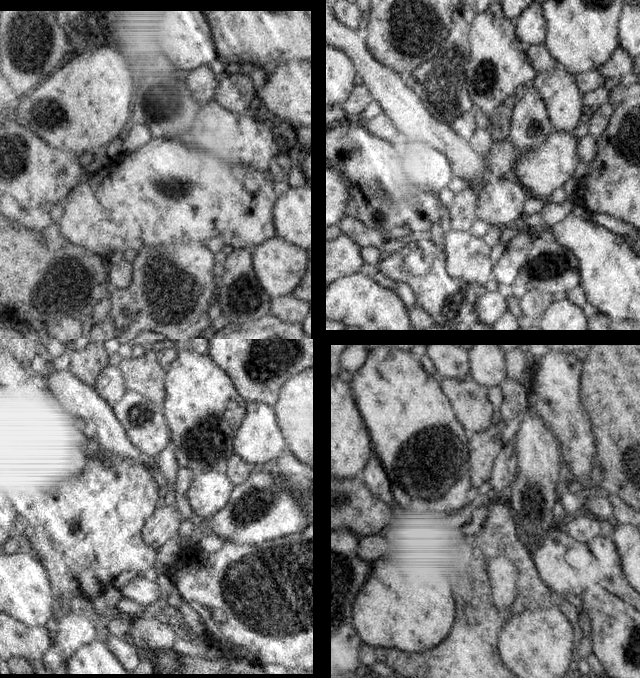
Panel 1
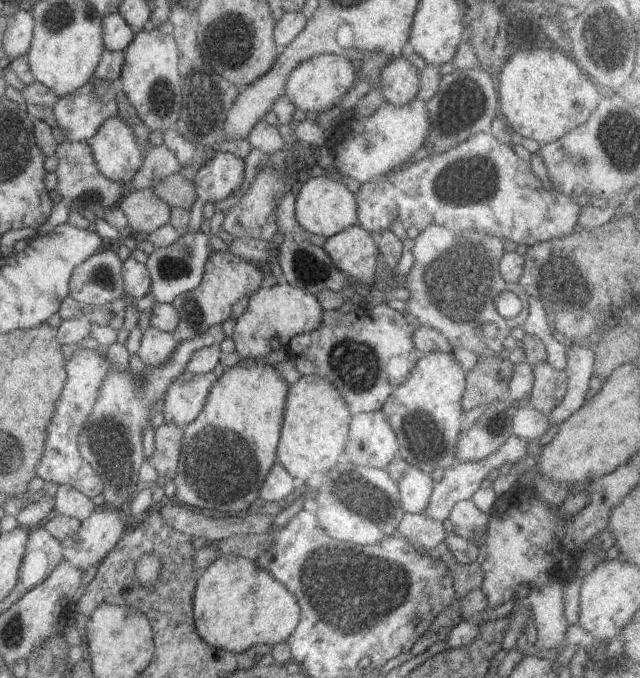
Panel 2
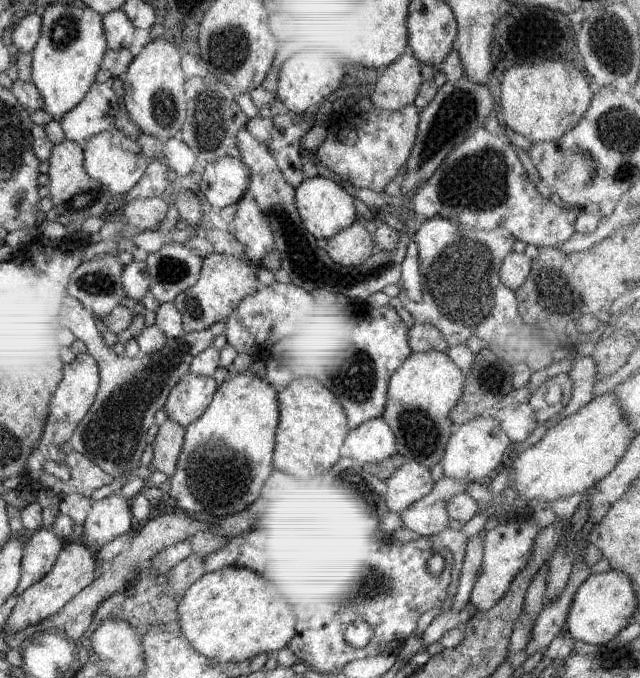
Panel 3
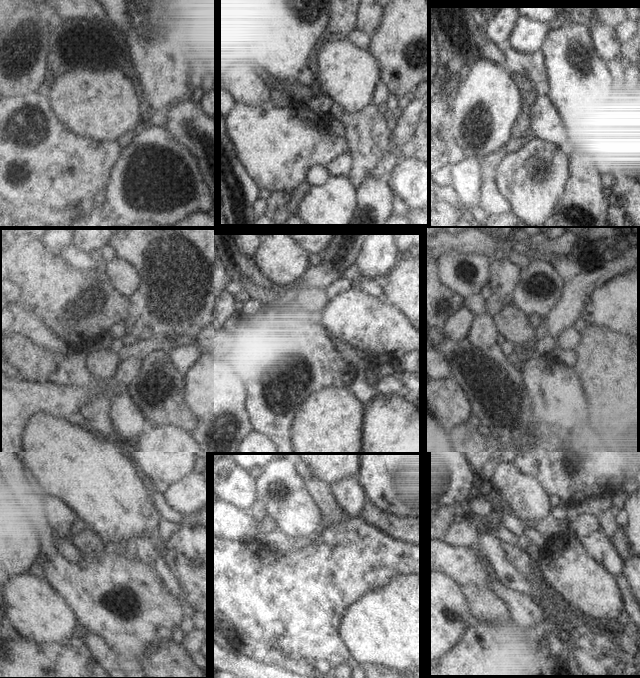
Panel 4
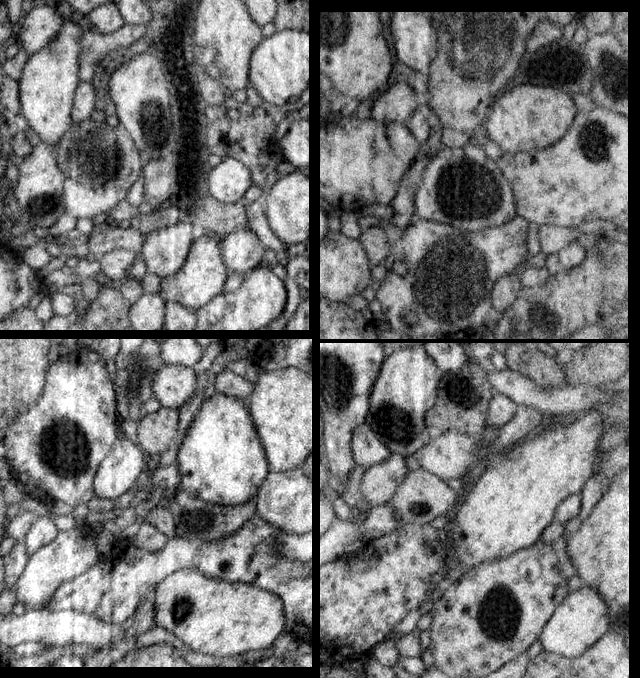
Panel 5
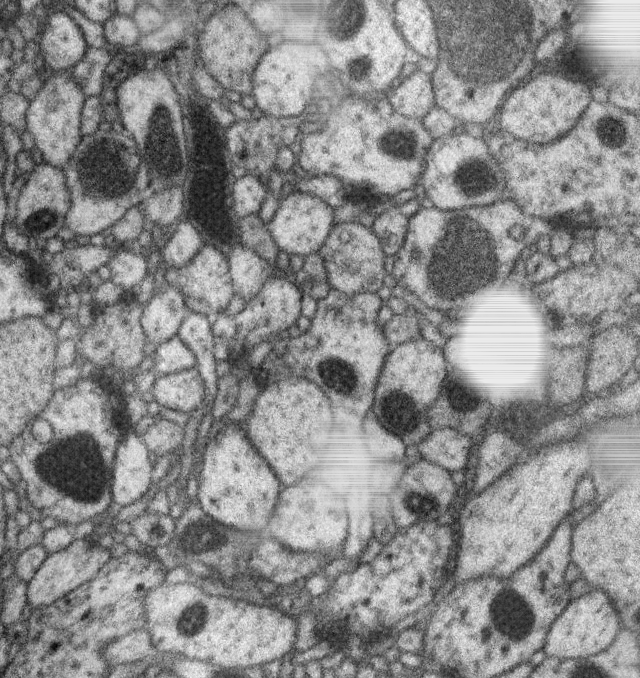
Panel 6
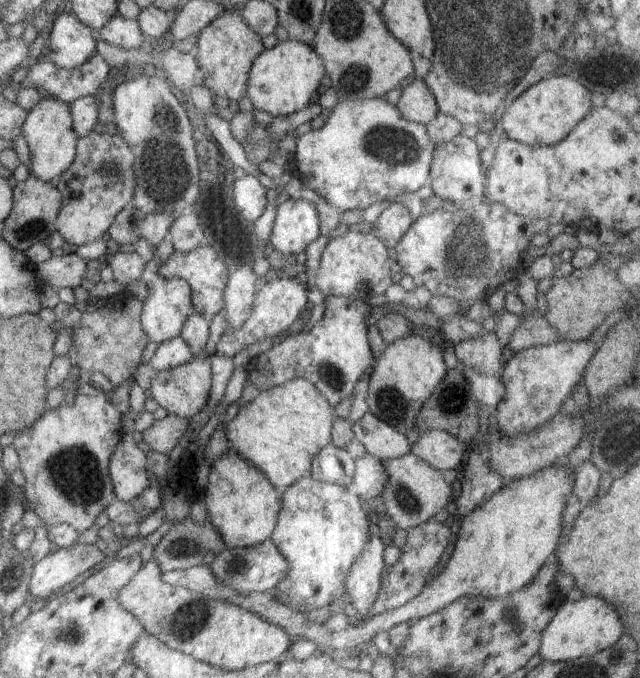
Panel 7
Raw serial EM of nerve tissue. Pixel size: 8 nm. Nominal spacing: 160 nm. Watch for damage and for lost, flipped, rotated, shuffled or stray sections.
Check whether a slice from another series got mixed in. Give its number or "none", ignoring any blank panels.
none

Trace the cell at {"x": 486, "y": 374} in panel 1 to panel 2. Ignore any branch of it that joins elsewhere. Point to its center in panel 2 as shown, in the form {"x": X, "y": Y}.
{"x": 156, "y": 347}

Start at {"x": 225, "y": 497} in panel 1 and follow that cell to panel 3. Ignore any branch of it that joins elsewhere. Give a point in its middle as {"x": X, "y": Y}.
{"x": 412, "y": 482}

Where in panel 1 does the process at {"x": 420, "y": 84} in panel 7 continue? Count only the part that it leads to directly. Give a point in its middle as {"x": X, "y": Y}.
{"x": 235, "y": 93}

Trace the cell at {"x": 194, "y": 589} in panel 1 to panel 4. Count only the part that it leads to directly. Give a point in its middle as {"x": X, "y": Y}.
{"x": 251, "y": 594}

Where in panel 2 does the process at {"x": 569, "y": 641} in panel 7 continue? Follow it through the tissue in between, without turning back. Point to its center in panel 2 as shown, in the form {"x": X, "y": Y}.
{"x": 610, "y": 597}

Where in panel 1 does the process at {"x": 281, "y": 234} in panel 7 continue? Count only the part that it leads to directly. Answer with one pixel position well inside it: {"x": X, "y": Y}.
{"x": 302, "y": 217}

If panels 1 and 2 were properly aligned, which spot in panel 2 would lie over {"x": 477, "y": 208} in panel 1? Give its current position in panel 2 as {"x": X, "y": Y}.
{"x": 168, "y": 217}

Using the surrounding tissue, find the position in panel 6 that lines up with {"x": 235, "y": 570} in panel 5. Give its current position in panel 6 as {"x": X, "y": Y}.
{"x": 243, "y": 582}

